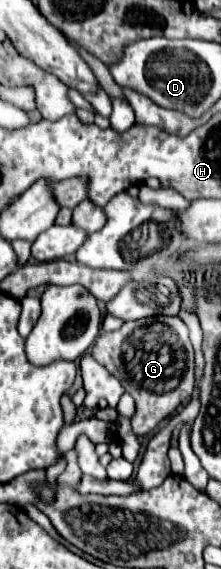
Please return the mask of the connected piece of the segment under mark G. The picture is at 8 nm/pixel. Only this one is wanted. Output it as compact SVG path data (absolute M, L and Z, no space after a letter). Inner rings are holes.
M151 316L125 322L115 332L101 332L91 350L93 358L117 376L123 388L135 398L131 430L145 436L157 429L162 420L193 394L195 388L195 350L187 326L177 316Z

